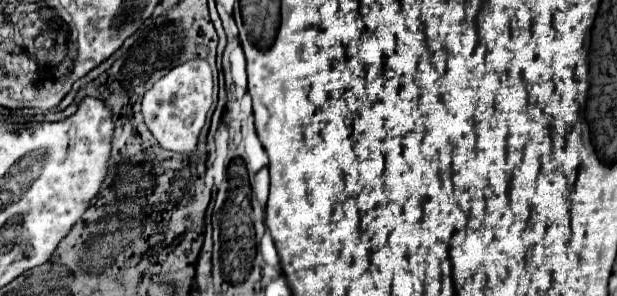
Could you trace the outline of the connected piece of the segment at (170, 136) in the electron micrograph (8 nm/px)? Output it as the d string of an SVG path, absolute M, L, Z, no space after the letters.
M187 60L177 68L171 68L161 80L157 80L151 90L143 96L143 118L155 140L173 152L193 152L197 146L197 136L205 124L205 116L213 104L213 74L207 60Z

